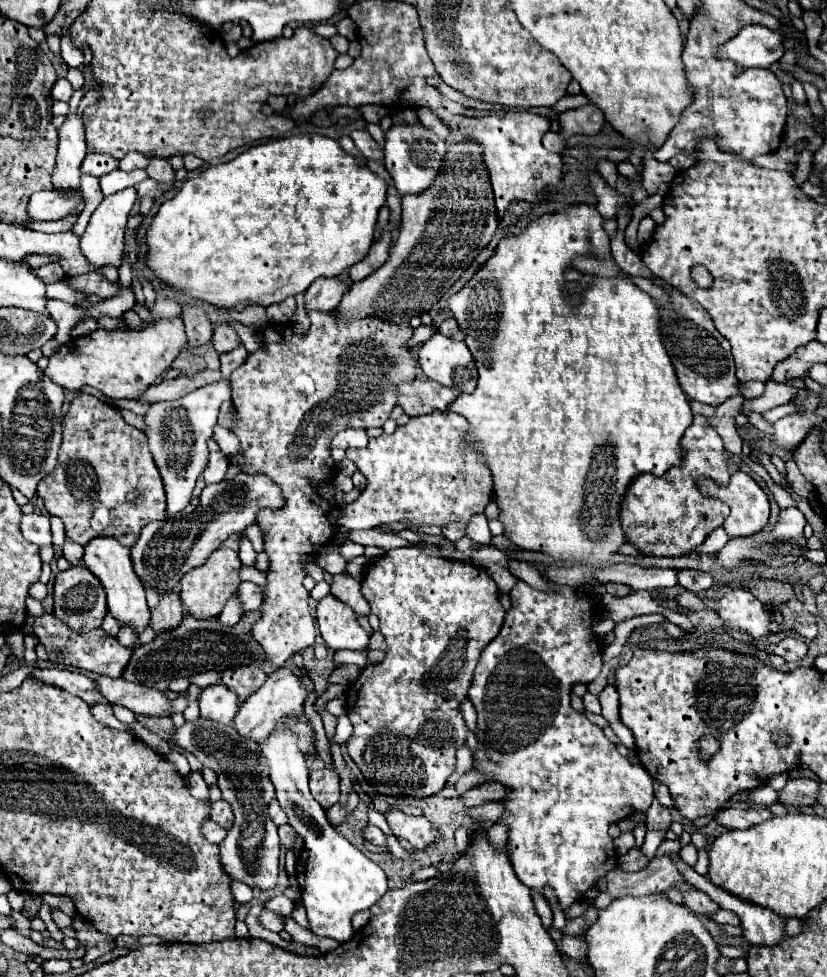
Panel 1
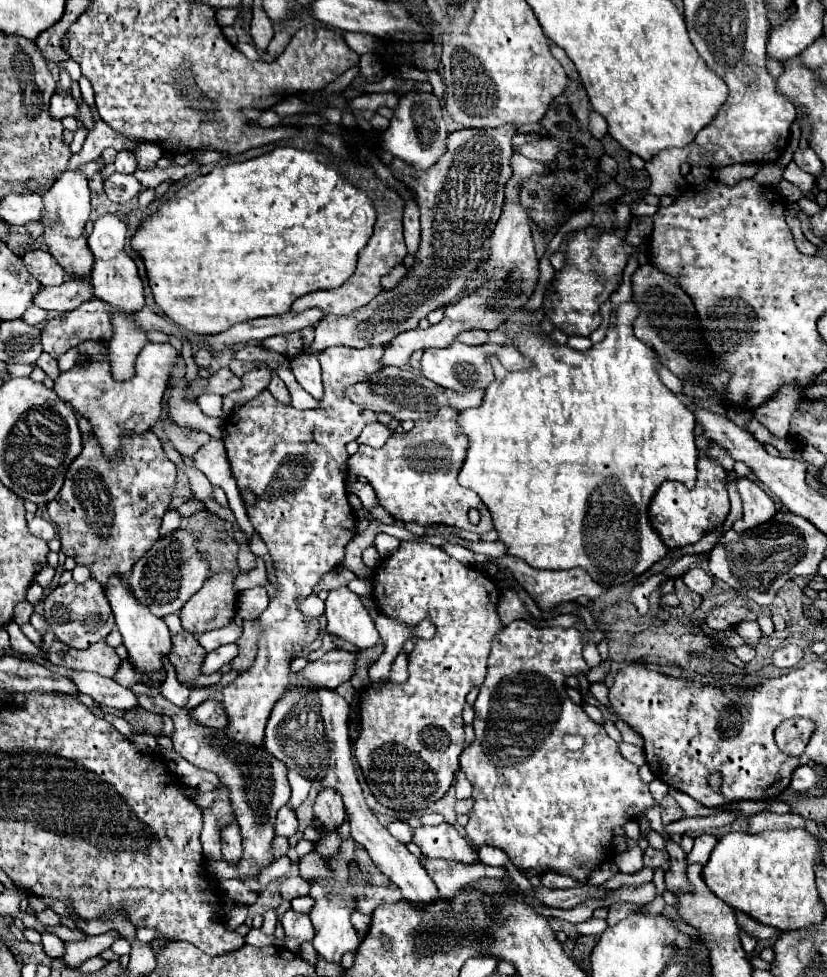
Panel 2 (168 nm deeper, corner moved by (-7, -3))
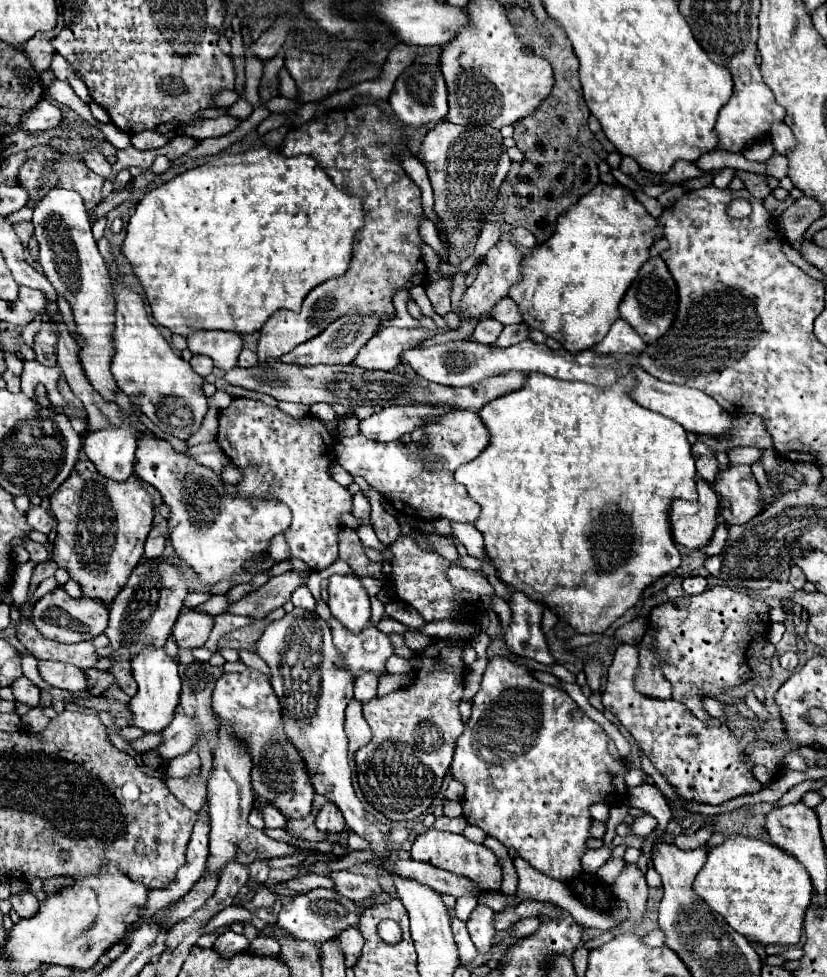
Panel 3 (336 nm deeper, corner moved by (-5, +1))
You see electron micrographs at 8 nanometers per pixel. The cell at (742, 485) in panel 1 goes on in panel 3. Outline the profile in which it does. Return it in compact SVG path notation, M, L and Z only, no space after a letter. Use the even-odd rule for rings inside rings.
M729 464L725 470L719 470L713 490L721 498L721 516L727 524L743 524L761 512L761 494L759 484L751 474L751 466L747 464Z

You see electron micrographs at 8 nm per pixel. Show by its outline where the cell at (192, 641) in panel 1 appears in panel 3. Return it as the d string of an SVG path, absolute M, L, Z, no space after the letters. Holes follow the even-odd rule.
M87 668L85 670L85 676L87 676L87 692L91 696L101 696L111 684L113 684L113 676L107 676L105 670L97 670L97 668Z

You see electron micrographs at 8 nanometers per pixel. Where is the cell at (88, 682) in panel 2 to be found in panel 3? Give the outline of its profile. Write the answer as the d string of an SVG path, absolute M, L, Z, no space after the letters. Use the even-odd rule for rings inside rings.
M41 660L37 668L39 668L39 676L53 688L61 688L69 692L81 692L87 688L87 678L81 668L51 660Z

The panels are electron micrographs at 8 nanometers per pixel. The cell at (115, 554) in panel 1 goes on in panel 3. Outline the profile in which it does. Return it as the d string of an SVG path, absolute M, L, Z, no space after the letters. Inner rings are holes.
M145 648L135 660L131 660L133 676L139 684L137 694L131 698L129 708L133 712L133 726L141 728L143 732L163 732L175 714L179 704L179 690L181 680L177 674L177 662L165 654L163 648Z

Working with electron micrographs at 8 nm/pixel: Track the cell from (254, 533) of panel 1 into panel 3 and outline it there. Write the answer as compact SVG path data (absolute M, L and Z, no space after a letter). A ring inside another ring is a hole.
M208 591L192 592L187 595L184 605L187 608L195 608L198 605L202 604L203 602L206 602L211 596L212 596L211 593Z

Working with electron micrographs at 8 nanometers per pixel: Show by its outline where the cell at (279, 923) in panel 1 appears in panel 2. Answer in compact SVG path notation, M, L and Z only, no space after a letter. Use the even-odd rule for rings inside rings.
M287 910L281 918L281 926L285 930L285 948L291 952L297 950L303 940L313 940L313 924L307 914Z

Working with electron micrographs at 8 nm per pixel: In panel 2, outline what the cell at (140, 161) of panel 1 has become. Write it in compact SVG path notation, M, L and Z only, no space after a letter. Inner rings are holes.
M149 142L139 144L133 152L135 152L135 158L137 158L137 166L139 168L155 168L157 166L157 160L163 156L161 148L157 144L149 144Z

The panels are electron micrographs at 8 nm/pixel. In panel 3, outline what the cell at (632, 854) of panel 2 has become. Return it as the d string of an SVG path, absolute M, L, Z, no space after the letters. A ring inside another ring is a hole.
M625 864L623 872L617 876L613 888L615 888L615 896L619 900L623 900L629 908L627 922L641 924L645 918L645 910L647 910L649 886L645 882L645 876L639 872L639 868L635 864Z

